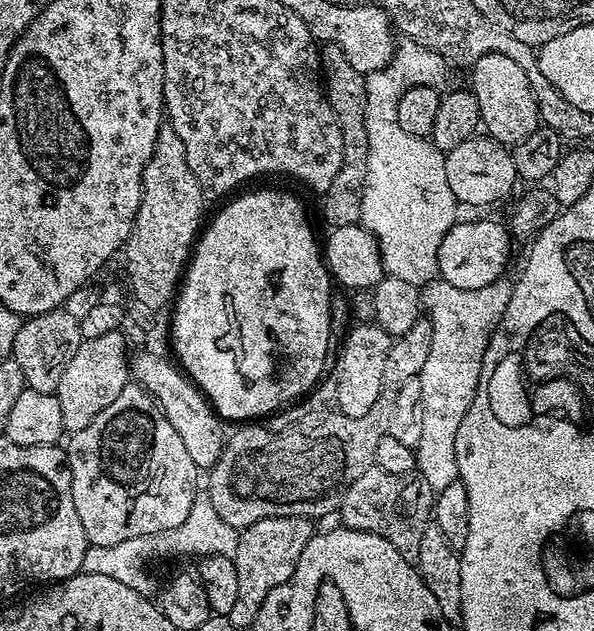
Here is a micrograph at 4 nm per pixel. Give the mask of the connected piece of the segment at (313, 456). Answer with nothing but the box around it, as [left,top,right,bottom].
[206,317,432,531]

